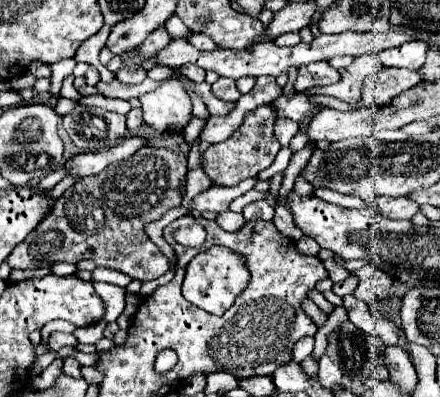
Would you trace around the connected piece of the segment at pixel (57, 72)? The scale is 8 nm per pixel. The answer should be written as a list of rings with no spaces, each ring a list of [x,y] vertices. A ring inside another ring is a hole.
[[[74,58],[56,62],[56,64],[50,66],[50,68],[52,68],[52,88],[50,88],[50,94],[52,94],[52,96],[56,96],[56,94],[60,92],[60,86],[62,86],[62,82],[64,82],[64,78],[72,74],[74,66],[76,66],[76,60],[74,60]]]

